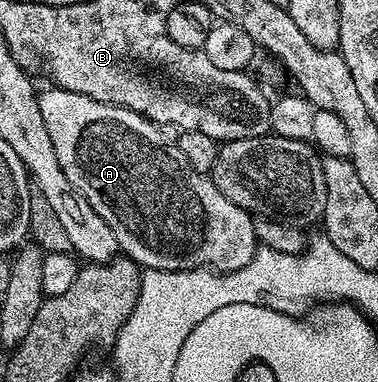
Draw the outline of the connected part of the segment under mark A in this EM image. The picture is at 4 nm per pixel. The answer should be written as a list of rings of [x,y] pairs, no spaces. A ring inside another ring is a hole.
[[[59,86],[51,87],[45,92],[43,89],[39,93],[39,98],[42,122],[46,124],[46,134],[50,136],[50,142],[54,144],[54,154],[58,154],[58,166],[62,170],[62,174],[66,174],[66,178],[70,180],[70,186],[74,186],[76,193],[82,198],[86,198],[86,202],[90,202],[90,206],[94,206],[94,211],[102,218],[102,222],[106,222],[106,226],[110,226],[110,230],[114,230],[114,238],[123,255],[140,265],[141,269],[153,268],[167,272],[191,272],[193,270],[233,272],[234,270],[242,270],[242,266],[249,264],[258,247],[256,231],[252,225],[253,213],[249,212],[247,208],[240,208],[234,202],[230,202],[230,198],[226,198],[226,194],[222,194],[216,189],[205,173],[194,170],[194,166],[190,166],[190,162],[186,162],[186,154],[182,154],[179,143],[172,141],[171,144],[160,133],[163,131],[157,125],[147,120],[145,116],[131,112],[129,108],[122,108],[118,104],[103,104],[97,100],[91,100],[88,96],[71,92]]]

